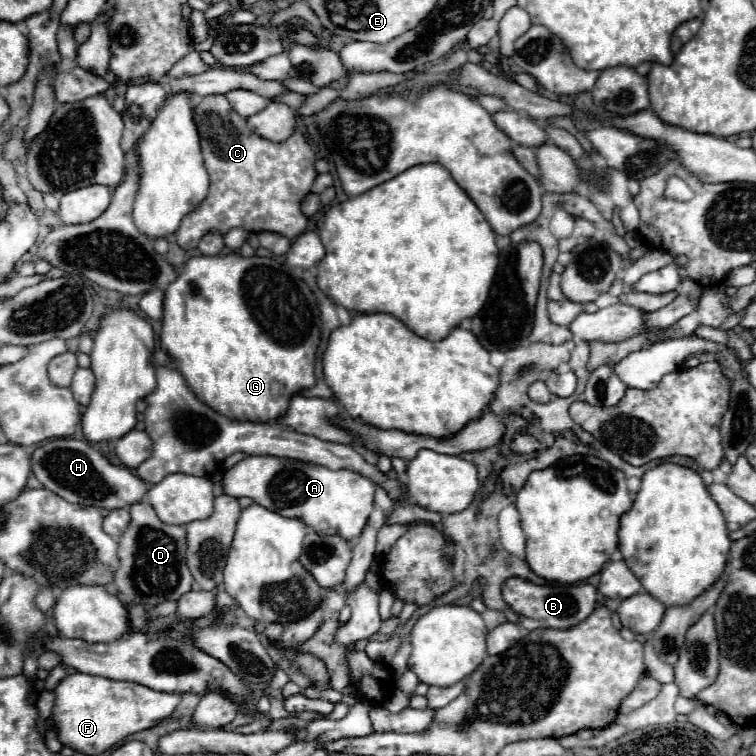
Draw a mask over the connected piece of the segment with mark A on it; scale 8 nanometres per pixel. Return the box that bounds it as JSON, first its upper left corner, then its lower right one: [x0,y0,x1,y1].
[224,456,374,540]

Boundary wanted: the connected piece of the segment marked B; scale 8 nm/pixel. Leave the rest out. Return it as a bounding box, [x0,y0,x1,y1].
[502,578,596,630]

